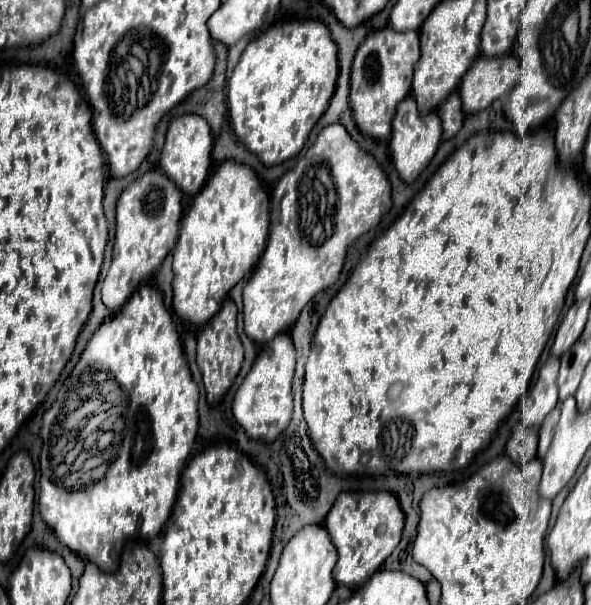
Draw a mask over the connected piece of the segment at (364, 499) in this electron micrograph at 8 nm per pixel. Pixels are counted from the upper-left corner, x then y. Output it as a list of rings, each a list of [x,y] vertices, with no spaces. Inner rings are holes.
[[[388,491],[340,493],[324,521],[324,527],[328,529],[330,539],[338,549],[334,579],[348,587],[364,585],[400,543],[404,529],[404,513],[398,499]]]

